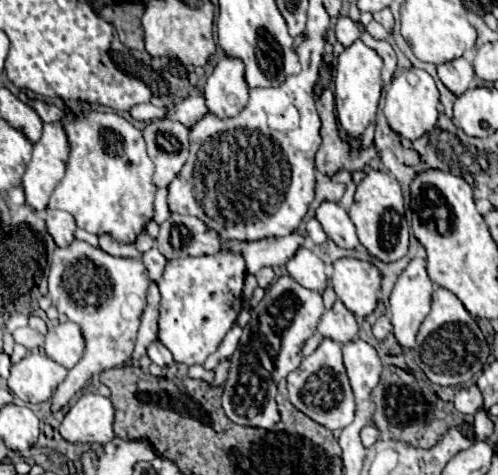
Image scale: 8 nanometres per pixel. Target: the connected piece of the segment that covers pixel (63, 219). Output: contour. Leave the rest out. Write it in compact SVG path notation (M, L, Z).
M48 208L44 214L44 220L46 220L46 228L48 228L50 236L54 238L54 242L58 246L68 246L74 240L76 222L68 212Z

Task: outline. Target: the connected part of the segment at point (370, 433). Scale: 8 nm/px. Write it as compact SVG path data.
M366 426L360 436L362 436L362 444L364 444L366 448L370 448L374 442L380 440L380 432L378 432L378 428L374 428L374 426Z

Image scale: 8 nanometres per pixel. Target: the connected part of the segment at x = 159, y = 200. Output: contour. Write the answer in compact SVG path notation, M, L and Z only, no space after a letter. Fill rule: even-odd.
M158 188L156 200L154 200L154 220L158 224L162 224L168 216L170 216L170 210L168 210L168 204L166 204L166 188Z

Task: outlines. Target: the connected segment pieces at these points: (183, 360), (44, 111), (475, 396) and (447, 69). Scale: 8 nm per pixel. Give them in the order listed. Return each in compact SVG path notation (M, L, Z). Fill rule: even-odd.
M226 248L214 256L184 256L166 264L158 280L162 294L158 340L172 352L176 362L186 366L204 364L204 360L216 352L242 310L240 296L244 276L246 262Z
M30 100L28 104L42 118L42 122L60 122L64 118L64 112L58 106L54 106L54 104L46 104L42 100Z
M476 384L462 386L462 388L456 392L454 406L456 406L456 410L462 412L462 414L476 414L476 412L482 408L482 394L480 394L478 386L476 386Z
M458 58L458 60L450 60L446 64L440 64L438 78L454 96L460 96L474 84L474 70L466 58Z

